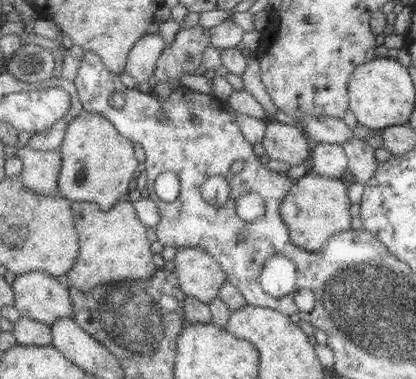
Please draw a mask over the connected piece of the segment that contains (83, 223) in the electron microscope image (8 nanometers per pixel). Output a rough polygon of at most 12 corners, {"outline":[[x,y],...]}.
{"outline":[[74,201],[76,290],[154,278],[159,267],[136,203]]}

